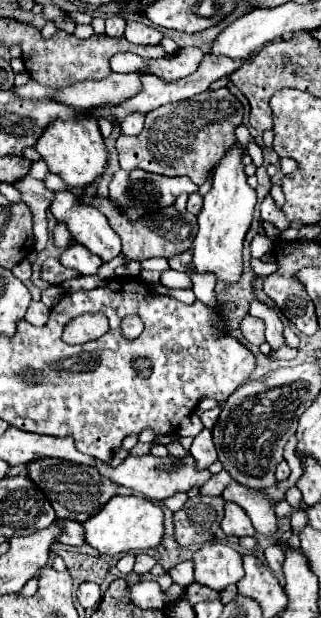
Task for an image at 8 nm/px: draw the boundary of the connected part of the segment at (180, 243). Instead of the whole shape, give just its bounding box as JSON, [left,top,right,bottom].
[91,196,197,260]

